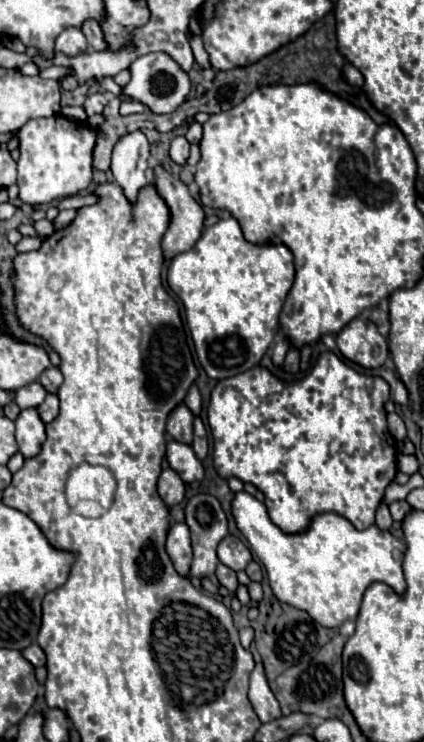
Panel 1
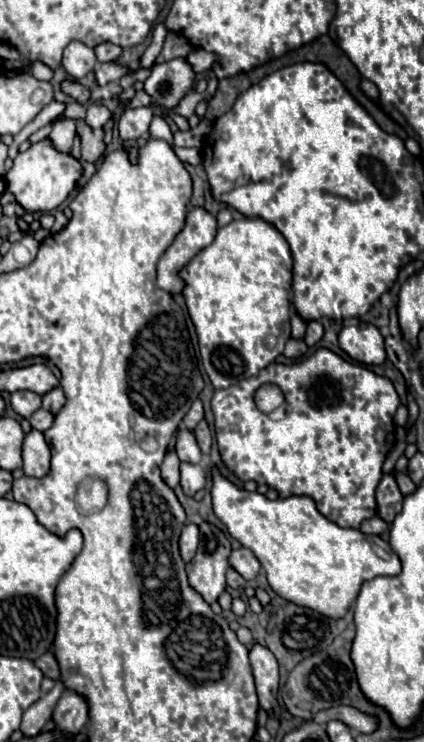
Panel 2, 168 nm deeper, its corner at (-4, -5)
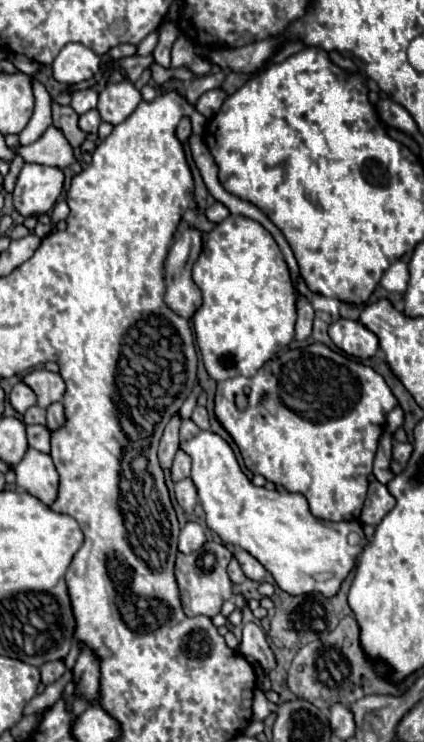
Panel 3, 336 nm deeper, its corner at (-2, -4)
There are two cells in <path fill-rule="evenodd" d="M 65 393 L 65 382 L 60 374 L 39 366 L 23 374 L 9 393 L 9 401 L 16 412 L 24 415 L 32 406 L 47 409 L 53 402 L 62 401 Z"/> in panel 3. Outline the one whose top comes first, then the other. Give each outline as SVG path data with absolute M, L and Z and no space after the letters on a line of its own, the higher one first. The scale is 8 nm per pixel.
M44 366L35 367L23 374L23 384L37 396L37 406L47 409L53 402L62 401L66 393L64 380L59 373L49 372Z
M20 381L15 384L9 393L9 401L16 412L24 415L26 410L37 405L37 396L29 386L26 386L26 384Z

